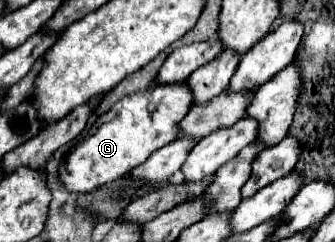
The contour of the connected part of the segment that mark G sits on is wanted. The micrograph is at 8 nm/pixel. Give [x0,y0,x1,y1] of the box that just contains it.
[58,86,190,194]

